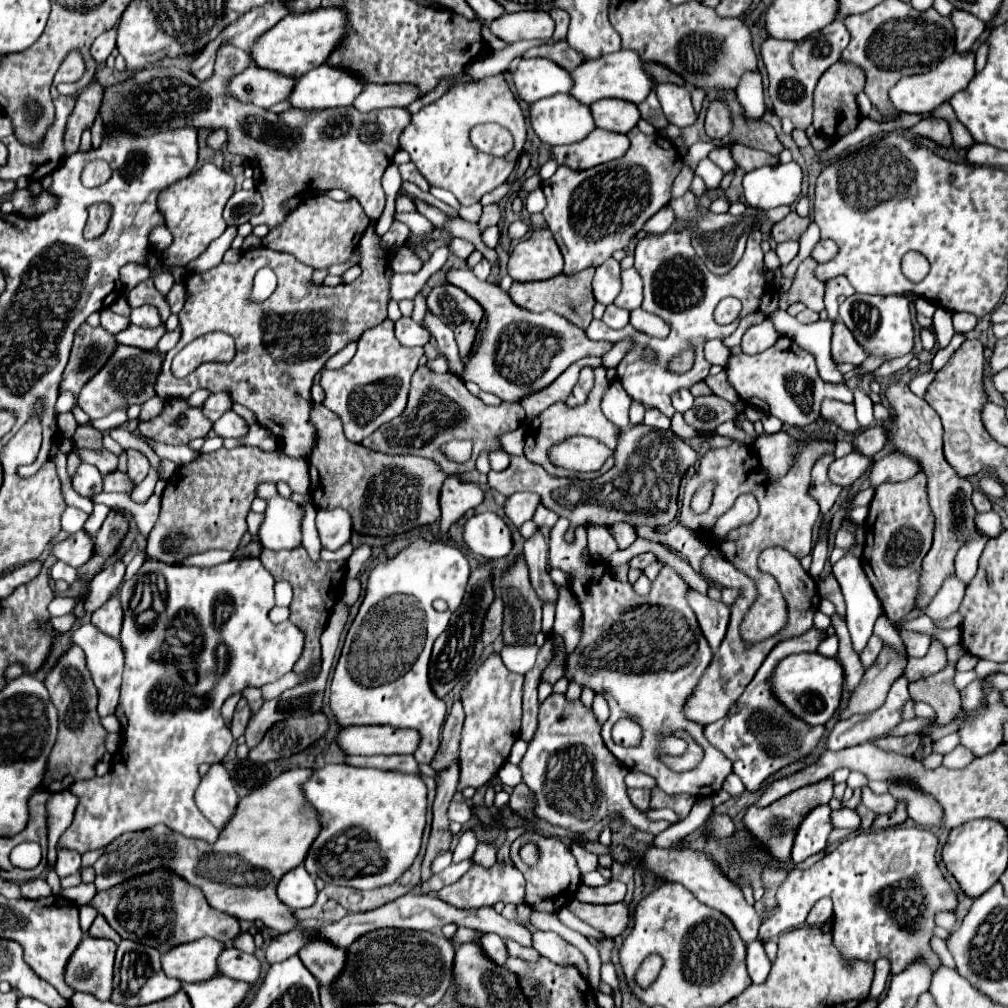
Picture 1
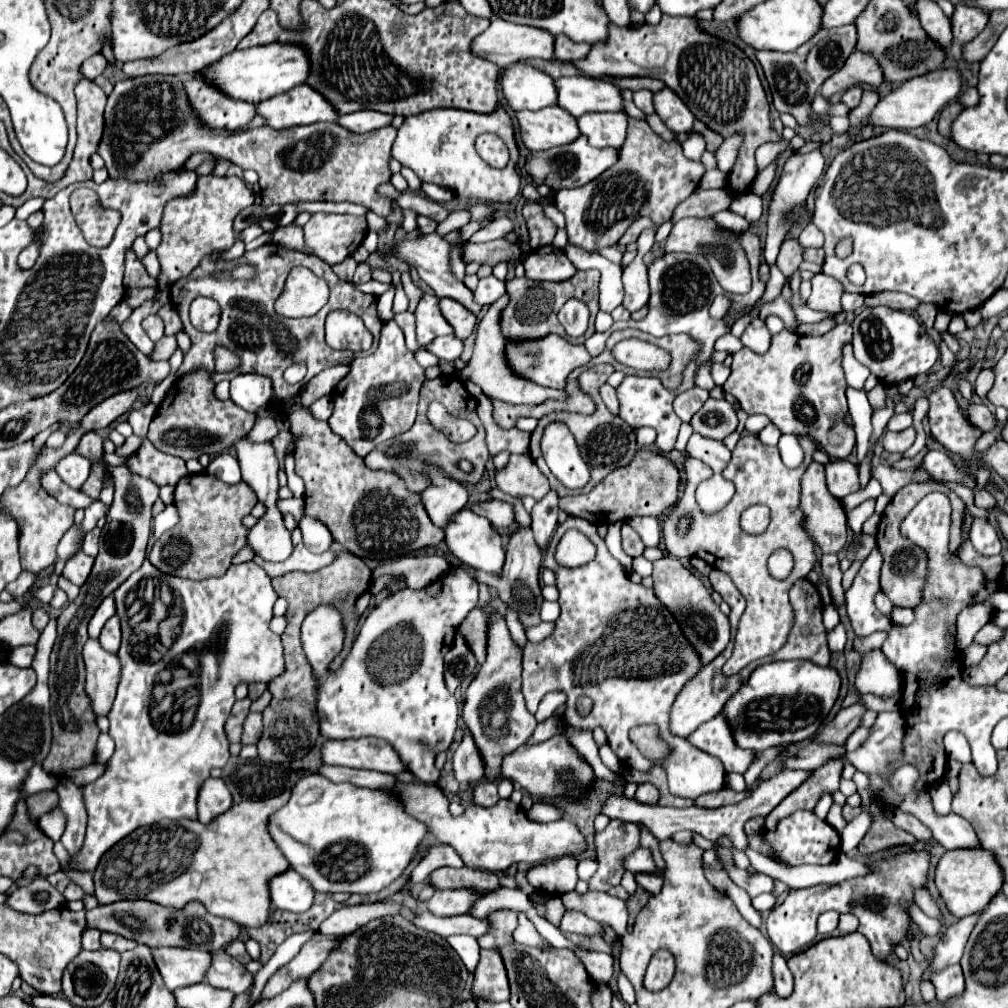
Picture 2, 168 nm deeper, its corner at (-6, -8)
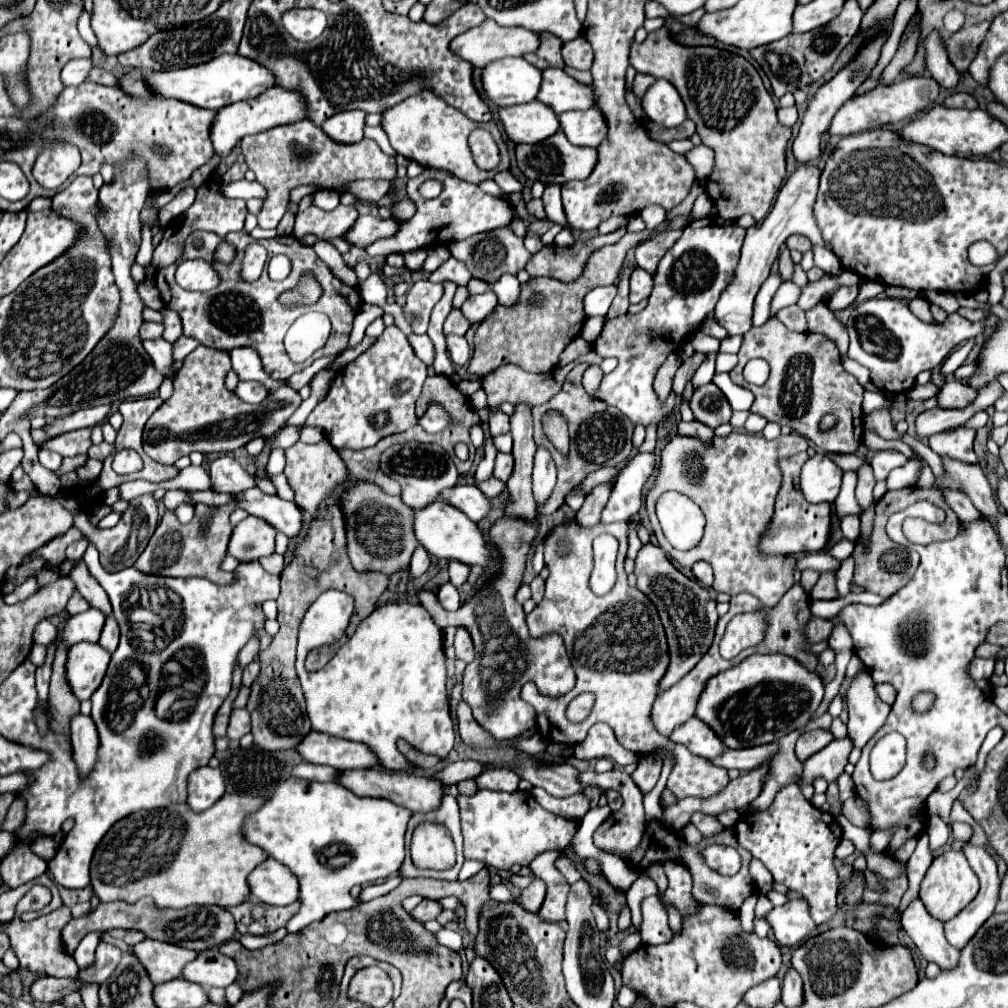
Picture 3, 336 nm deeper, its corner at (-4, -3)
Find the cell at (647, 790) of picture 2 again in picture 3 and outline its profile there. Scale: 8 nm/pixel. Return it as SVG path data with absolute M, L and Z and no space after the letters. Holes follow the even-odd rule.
M649 753L649 755L643 755L639 759L639 765L637 765L637 769L633 771L631 777L635 779L637 787L643 793L649 793L659 781L661 767L663 767L663 759L659 755L655 755L655 753Z

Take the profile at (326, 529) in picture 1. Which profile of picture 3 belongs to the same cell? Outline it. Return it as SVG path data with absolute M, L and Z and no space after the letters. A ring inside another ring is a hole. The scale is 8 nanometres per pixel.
M257 487L245 489L241 493L215 493L213 491L189 491L191 498L197 503L207 505L229 505L235 503L239 509L247 511L249 515L261 517L267 523L271 523L277 531L285 533L287 537L299 535L303 521L301 521L301 509L293 501L283 501L277 495L267 495Z

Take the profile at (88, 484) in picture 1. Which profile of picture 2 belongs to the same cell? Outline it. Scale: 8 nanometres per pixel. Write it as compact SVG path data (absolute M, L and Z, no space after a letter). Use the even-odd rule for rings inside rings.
M69 454L57 464L55 472L61 476L61 480L65 484L79 490L89 476L89 460L85 460L83 456L77 456L77 454Z

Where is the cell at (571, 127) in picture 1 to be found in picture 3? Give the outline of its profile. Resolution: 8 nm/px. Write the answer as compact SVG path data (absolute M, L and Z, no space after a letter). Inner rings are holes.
M539 101L501 107L499 119L513 143L539 143L559 131L559 119Z

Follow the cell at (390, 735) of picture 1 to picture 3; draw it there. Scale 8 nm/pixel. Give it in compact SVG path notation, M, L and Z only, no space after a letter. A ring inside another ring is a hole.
M309 731L309 735L305 735L297 745L297 753L303 761L337 769L365 769L379 765L375 755L371 755L371 751L361 743L351 743L319 731Z

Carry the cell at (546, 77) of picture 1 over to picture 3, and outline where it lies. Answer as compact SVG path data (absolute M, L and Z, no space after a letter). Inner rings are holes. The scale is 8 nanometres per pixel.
M503 57L483 67L481 83L497 107L529 103L539 93L541 71L523 57Z

